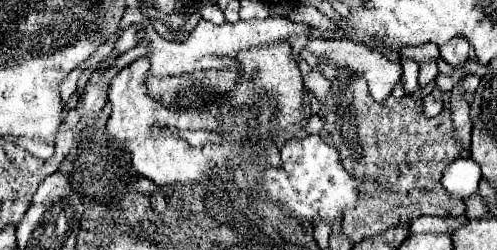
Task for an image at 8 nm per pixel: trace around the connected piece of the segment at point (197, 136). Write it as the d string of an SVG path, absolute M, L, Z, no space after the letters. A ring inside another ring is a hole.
M182 131L180 137L186 139L188 143L192 143L192 145L204 145L206 141L210 141L210 143L220 143L222 141L220 135L208 133L208 131Z

